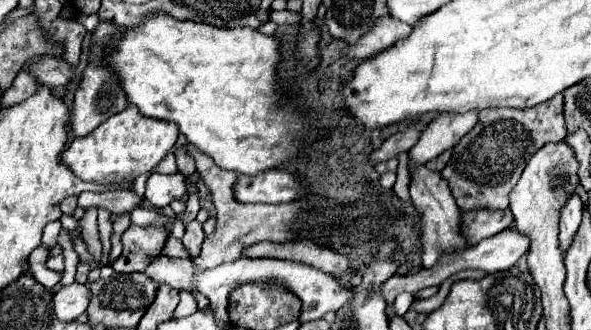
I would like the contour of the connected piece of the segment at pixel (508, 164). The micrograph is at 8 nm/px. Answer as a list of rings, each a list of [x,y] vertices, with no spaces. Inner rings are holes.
[[[562,95],[552,97],[532,109],[482,109],[478,123],[454,147],[454,155],[442,169],[460,211],[506,209],[508,195],[516,185],[528,159],[546,143],[560,143],[566,137]]]

